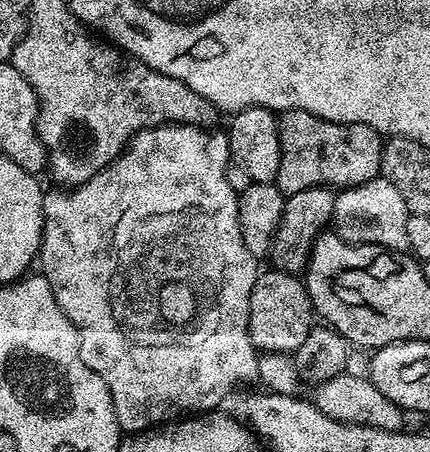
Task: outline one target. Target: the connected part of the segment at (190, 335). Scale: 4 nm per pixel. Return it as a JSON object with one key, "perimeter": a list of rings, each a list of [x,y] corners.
{"perimeter":[[[170,123],[163,127],[147,127],[145,131],[139,131],[138,134],[132,136],[132,142],[128,144],[124,152],[117,157],[113,163],[106,169],[102,169],[88,183],[83,183],[80,187],[71,189],[55,189],[56,191],[48,191],[44,197],[44,239],[40,243],[40,254],[38,256],[39,266],[42,268],[42,274],[48,280],[48,284],[52,286],[54,297],[58,301],[58,305],[62,309],[62,313],[66,313],[68,320],[74,325],[74,329],[80,338],[80,356],[86,365],[90,365],[90,369],[94,369],[94,373],[98,373],[98,377],[102,377],[102,381],[106,381],[106,389],[110,389],[110,397],[114,401],[114,409],[118,417],[118,425],[121,432],[139,433],[149,430],[157,425],[163,425],[179,420],[181,417],[192,417],[197,413],[212,413],[217,410],[216,407],[228,395],[228,390],[235,383],[244,383],[247,379],[255,380],[258,376],[258,352],[252,343],[252,338],[248,332],[248,310],[250,309],[250,293],[256,284],[256,276],[258,274],[257,260],[246,249],[246,245],[242,241],[242,233],[238,225],[238,205],[236,200],[238,192],[230,189],[230,184],[226,181],[226,169],[230,162],[228,153],[228,137],[223,130],[205,129],[203,127],[191,127],[185,123]]]}

